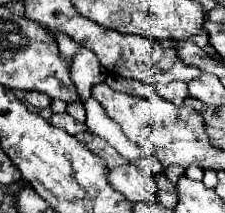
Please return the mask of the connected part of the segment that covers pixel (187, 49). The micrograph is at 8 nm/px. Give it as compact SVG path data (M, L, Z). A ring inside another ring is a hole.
M176 41L174 45L178 57L184 61L184 63L192 63L192 65L202 65L202 61L206 61L208 57L204 55L204 51L200 47L196 47L192 41Z

